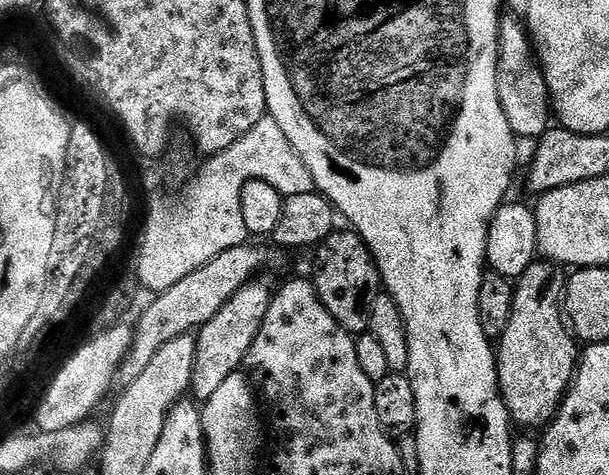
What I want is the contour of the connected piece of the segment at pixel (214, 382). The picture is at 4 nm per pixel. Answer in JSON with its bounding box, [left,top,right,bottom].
[190,279,273,403]

